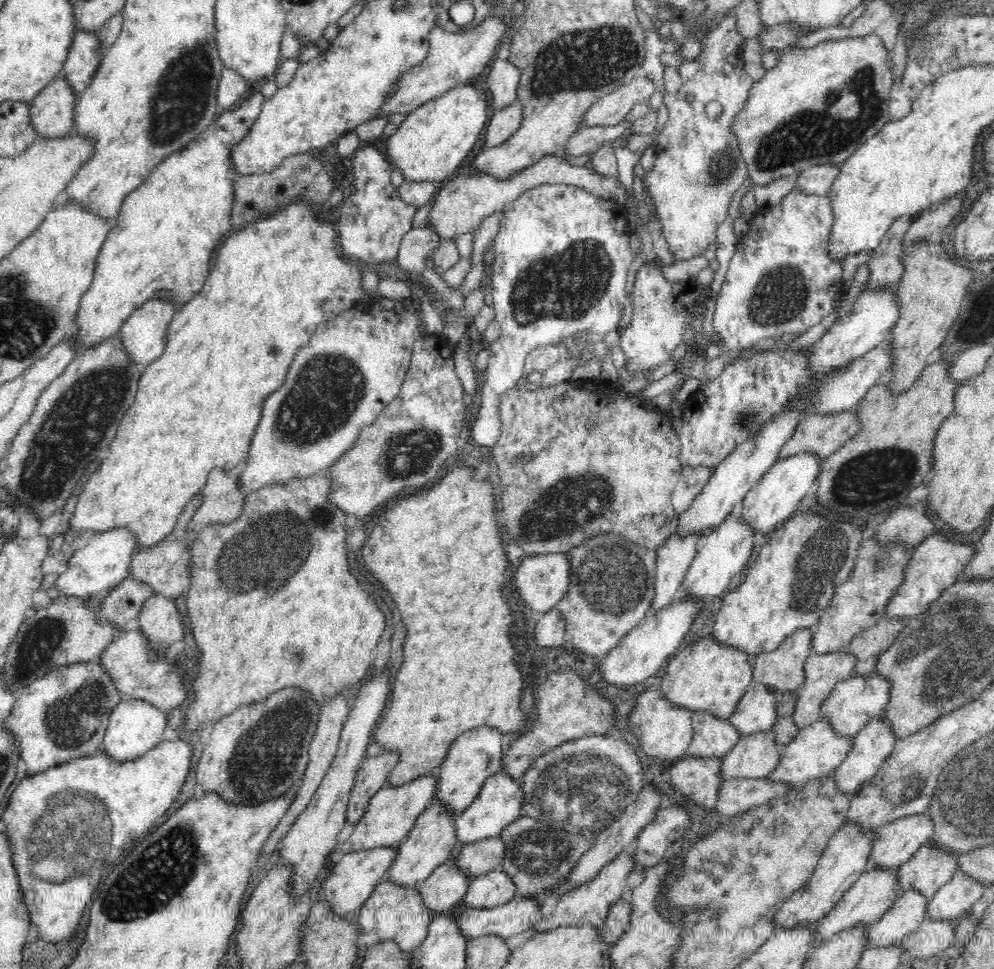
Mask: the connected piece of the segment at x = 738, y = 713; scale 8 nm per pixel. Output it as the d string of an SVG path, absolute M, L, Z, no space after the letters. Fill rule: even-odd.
M753 680L729 718L730 724L742 736L772 729L778 717L777 698L774 690Z

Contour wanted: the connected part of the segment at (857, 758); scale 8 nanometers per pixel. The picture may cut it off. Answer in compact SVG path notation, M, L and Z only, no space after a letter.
M874 717L853 737L851 751L847 752L846 758L835 769L835 772L830 774L830 777L835 779L835 786L840 791L850 794L857 793L863 784L871 781L876 776L878 769L883 765L883 761L893 752L897 740L898 738L891 730L891 727L887 726L887 723L883 722L882 718Z

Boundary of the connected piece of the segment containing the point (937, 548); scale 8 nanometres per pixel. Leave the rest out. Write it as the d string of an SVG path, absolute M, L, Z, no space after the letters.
M937 529L934 533L926 536L916 546L912 560L906 567L906 575L898 588L892 589L891 596L887 598L887 604L883 605L883 616L891 615L891 618L900 618L907 621L911 617L926 612L930 605L949 586L957 582L958 575L966 568L966 564L974 558L975 549L971 545L954 542Z

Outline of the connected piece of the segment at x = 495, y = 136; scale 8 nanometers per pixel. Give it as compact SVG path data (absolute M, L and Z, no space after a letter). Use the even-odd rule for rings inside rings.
M520 102L497 109L486 126L486 148L506 142L520 128L522 119L523 106Z

